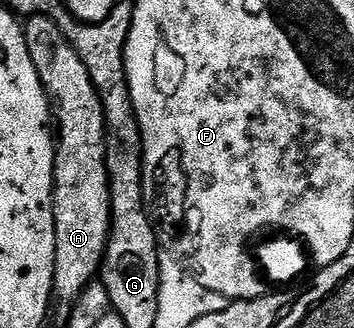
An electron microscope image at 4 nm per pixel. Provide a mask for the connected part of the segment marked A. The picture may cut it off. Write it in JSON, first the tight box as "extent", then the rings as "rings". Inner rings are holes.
{"extent":[24,17,113,303],"rings":[[[31,17],[24,22],[25,42],[35,63],[45,96],[55,114],[55,163],[53,164],[53,214],[55,215],[55,275],[53,296],[59,302],[72,303],[83,290],[100,274],[101,260],[109,242],[109,223],[113,219],[113,208],[109,202],[109,172],[105,166],[105,108],[93,86],[91,75],[79,59],[77,52],[59,31],[59,27],[46,17]]]}

